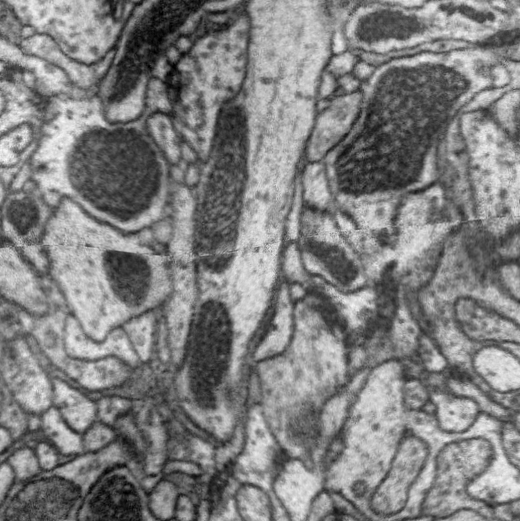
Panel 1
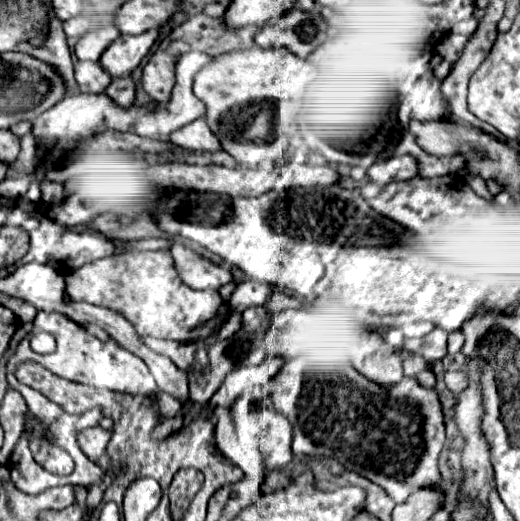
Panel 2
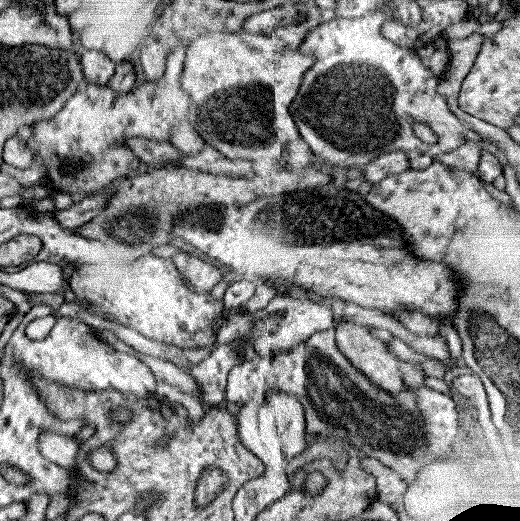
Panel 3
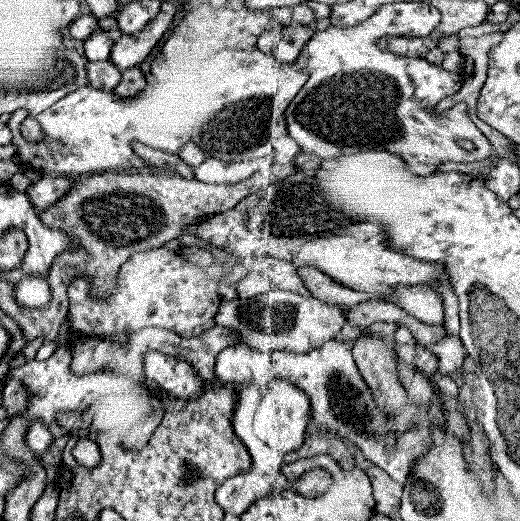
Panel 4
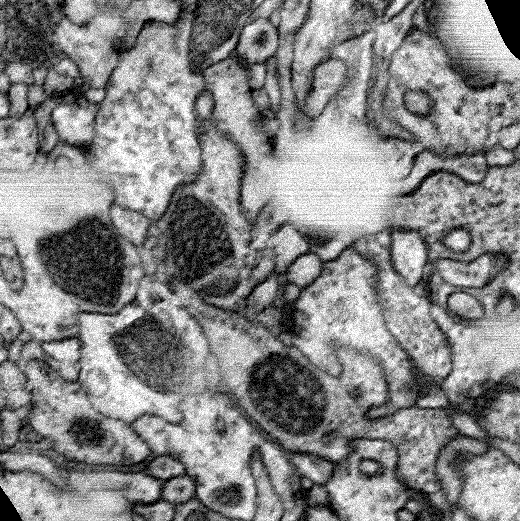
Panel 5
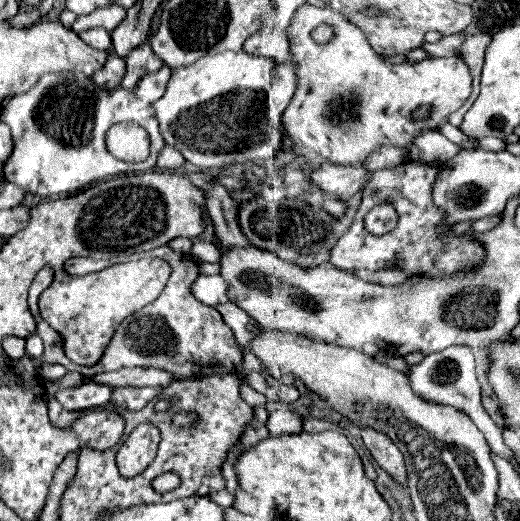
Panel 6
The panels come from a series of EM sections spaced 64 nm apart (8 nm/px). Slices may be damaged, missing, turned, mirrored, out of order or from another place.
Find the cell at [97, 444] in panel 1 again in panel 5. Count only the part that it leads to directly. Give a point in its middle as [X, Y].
[177, 489]

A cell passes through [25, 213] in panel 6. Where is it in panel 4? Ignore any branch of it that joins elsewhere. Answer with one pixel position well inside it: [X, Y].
[50, 188]

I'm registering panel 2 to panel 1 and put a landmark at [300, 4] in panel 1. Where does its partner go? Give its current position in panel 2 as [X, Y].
[505, 309]

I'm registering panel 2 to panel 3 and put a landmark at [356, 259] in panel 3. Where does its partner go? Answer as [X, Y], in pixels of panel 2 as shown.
[359, 267]

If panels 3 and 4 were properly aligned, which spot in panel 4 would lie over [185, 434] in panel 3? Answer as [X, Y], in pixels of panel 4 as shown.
[166, 425]

